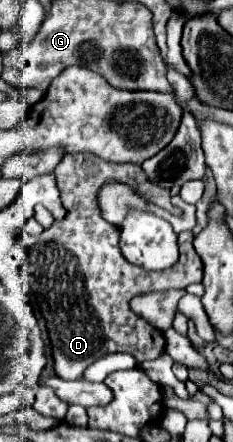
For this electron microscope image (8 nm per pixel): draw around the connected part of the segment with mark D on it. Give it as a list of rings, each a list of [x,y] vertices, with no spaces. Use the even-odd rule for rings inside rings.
[[[65,154],[55,168],[55,176],[67,216],[53,222],[53,226],[43,230],[39,236],[21,238],[27,252],[23,278],[29,282],[39,310],[47,320],[55,372],[63,380],[79,380],[87,366],[113,352],[129,352],[137,358],[137,364],[155,360],[165,350],[163,332],[157,332],[147,320],[133,314],[129,300],[135,294],[187,288],[193,282],[201,282],[203,262],[193,248],[194,234],[191,231],[178,234],[181,258],[175,266],[163,272],[141,270],[123,258],[119,250],[119,230],[101,218],[95,200],[97,192],[103,182],[115,178],[133,186],[139,184],[139,192],[151,198],[155,204],[171,206],[169,190],[149,182],[139,164],[105,162],[95,154]]]

